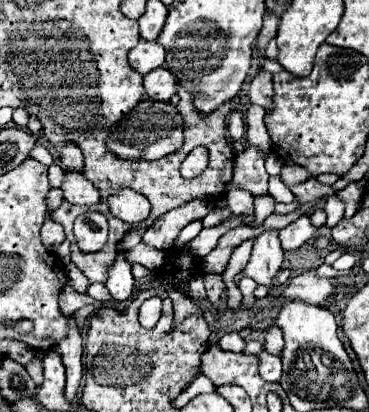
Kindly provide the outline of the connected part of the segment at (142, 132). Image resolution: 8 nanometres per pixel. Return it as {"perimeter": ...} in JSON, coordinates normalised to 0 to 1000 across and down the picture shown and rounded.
{"perimeter":[[[377,248],[344,282],[301,306],[290,330],[290,364],[328,388],[431,388],[496,350],[496,296],[480,262],[458,248]]]}

